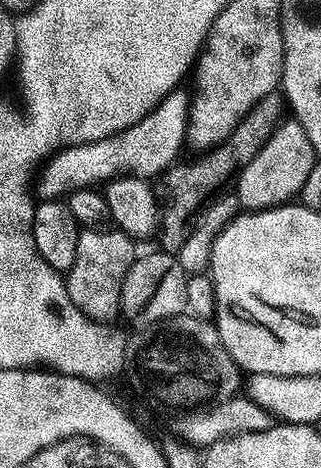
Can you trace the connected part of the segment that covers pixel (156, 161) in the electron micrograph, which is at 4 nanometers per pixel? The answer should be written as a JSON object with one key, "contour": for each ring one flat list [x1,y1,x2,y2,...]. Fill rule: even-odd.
{"contour":[[171,90,155,108,149,113,145,113,145,117,141,117,141,121,129,125,129,129,125,129,121,133,113,133,101,141,76,143,73,147,64,147,54,152,42,164,43,172,40,173,39,180,34,180,34,194,43,201,59,201,70,195,72,191,79,191,82,187,94,188,99,185,95,183,101,182,100,184,102,184,104,181,110,181,116,177,150,180,152,177,162,175,172,163,180,158,179,150,185,147,187,125,191,117,192,96,188,92,186,95,181,90]]}

